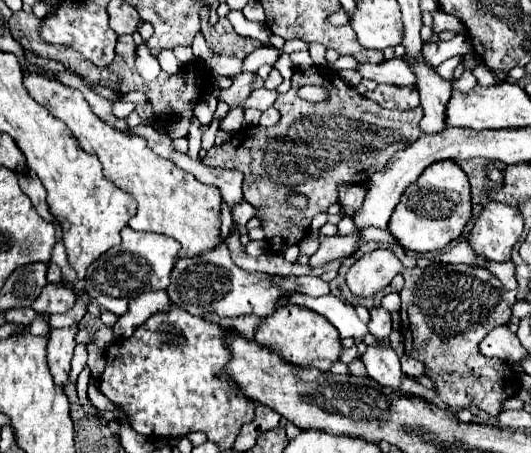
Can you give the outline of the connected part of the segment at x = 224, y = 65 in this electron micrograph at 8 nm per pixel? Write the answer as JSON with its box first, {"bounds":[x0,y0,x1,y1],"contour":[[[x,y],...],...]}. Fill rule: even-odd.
{"bounds":[193,33,243,77],"contour":[[[199,33],[193,39],[193,53],[201,65],[213,75],[225,75],[225,77],[235,77],[243,71],[243,61],[237,57],[227,57],[227,55],[213,55],[207,51],[207,45],[203,41],[203,33]]]}

